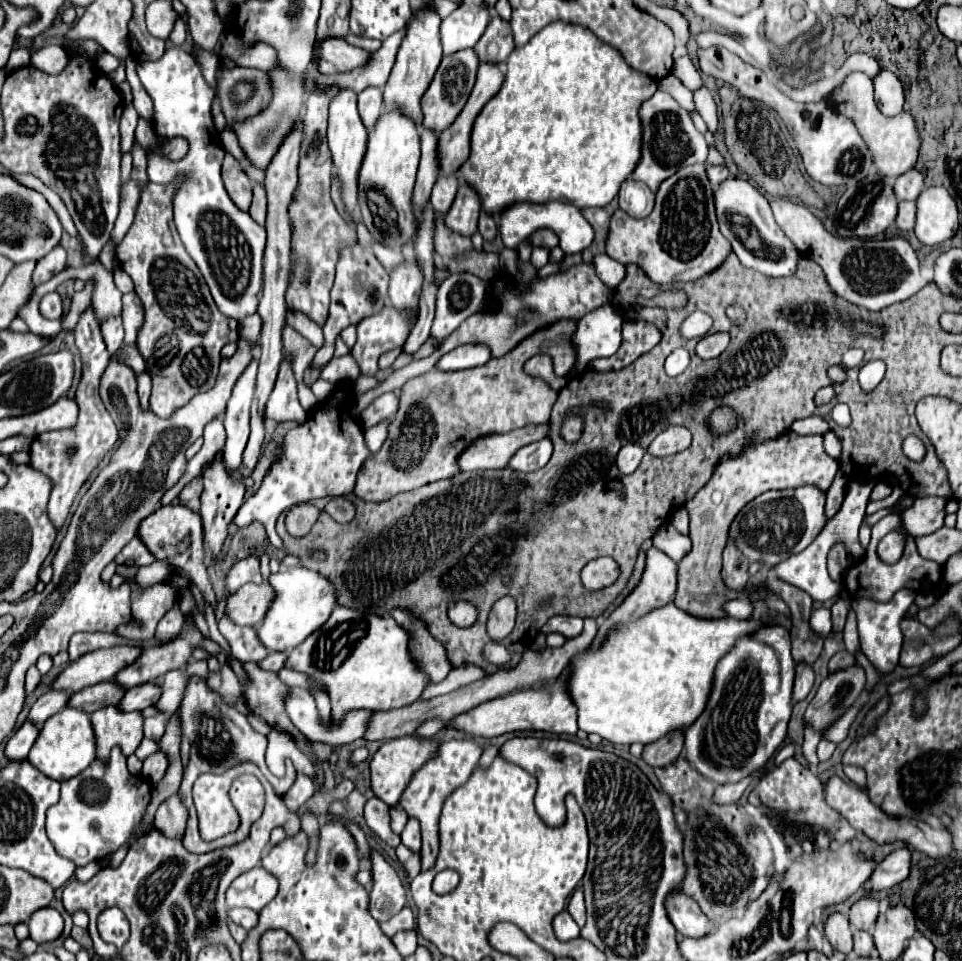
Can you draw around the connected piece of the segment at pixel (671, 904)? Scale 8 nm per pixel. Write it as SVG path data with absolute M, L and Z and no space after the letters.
M683 892L669 896L667 912L677 932L685 938L703 938L711 932L709 918L701 912L697 902L687 898Z

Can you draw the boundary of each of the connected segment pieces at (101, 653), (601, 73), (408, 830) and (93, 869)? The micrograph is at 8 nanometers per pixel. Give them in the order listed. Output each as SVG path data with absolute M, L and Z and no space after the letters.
M115 646L103 648L83 654L79 660L71 662L51 684L53 690L77 692L87 686L95 686L99 682L109 682L121 668L137 660L141 654L139 648L131 646Z
M551 22L545 26L539 34L535 34L525 46L515 48L513 54L507 58L507 72L505 72L505 82L497 96L485 104L481 114L475 120L473 132L471 132L471 156L469 160L461 166L461 174L471 184L483 202L483 210L489 214L499 214L505 206L515 204L515 202L565 202L573 204L577 208L589 208L589 206L607 206L619 192L619 186L631 176L631 172L637 168L637 162L641 158L641 118L639 118L639 108L645 98L651 98L653 92L657 90L657 80L649 78L647 74L641 74L633 70L621 54L611 48L609 44L601 42L597 36L591 34L591 30L585 30L581 26L573 26L567 22Z
M415 818L408 819L400 836L402 844L407 846L409 850L421 854L421 832L419 832L419 822Z
M91 862L91 864L85 864L85 866L79 866L77 870L75 870L75 878L77 878L80 882L87 882L97 874L101 870L101 864L97 864L97 862Z

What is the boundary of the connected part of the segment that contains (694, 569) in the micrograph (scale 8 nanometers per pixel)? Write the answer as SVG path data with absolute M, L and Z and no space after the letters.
M793 430L771 440L755 442L749 448L745 448L745 452L741 452L739 456L729 456L727 460L719 462L709 482L701 490L697 490L697 494L685 504L691 518L689 536L693 540L693 548L679 562L675 604L687 614L693 614L695 618L727 616L723 604L747 596L747 590L727 590L725 582L721 580L721 552L729 538L729 526L739 514L739 510L767 490L785 490L805 484L815 484L817 488L827 490L836 473L837 462L825 452L823 436L801 436Z

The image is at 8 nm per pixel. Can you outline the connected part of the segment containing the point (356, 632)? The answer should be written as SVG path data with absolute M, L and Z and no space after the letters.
M335 606L325 626L317 628L305 642L301 642L295 650L289 652L289 662L285 664L285 668L307 674L317 690L327 692L331 698L331 716L335 718L335 722L341 722L343 716L351 710L375 712L375 710L401 708L415 702L421 696L429 680L421 670L417 670L417 666L413 666L409 658L407 642L409 642L407 632L389 614L373 616L373 614L349 610L345 606Z

